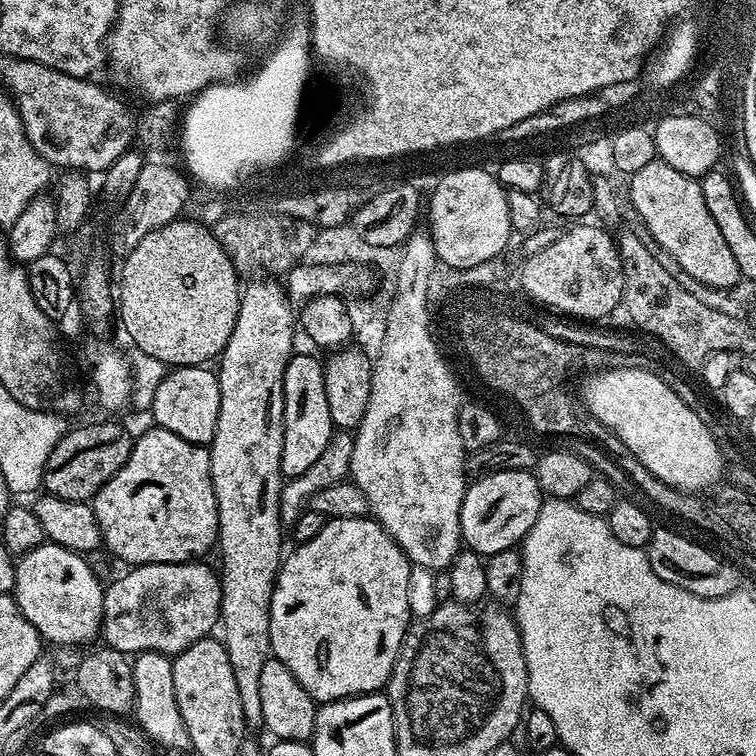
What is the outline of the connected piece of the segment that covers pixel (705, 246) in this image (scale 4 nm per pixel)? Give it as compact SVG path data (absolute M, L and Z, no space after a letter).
M657 158L650 162L650 166L642 166L642 170L635 172L627 183L632 208L640 215L641 222L648 227L647 235L656 239L655 247L671 257L679 271L714 288L732 288L742 280L738 262L734 260L734 254L730 254L730 246L726 246L726 238L722 238L718 222L714 222L714 218L710 218L710 210L706 210L706 198L702 198L700 180L697 177L682 174L682 170L674 170L674 166Z

